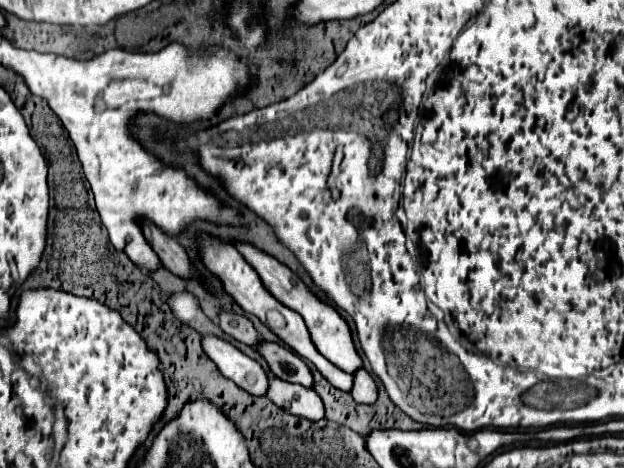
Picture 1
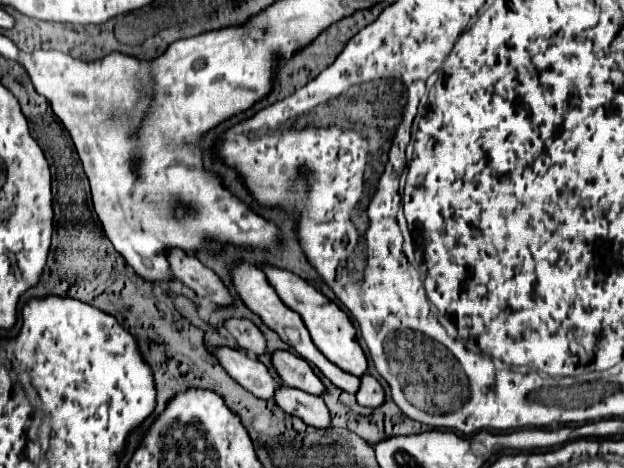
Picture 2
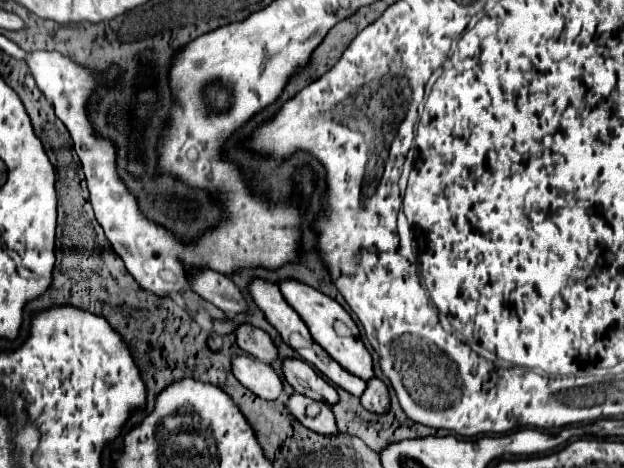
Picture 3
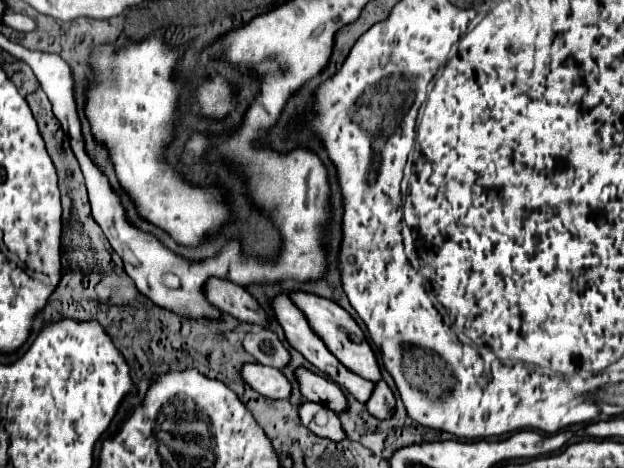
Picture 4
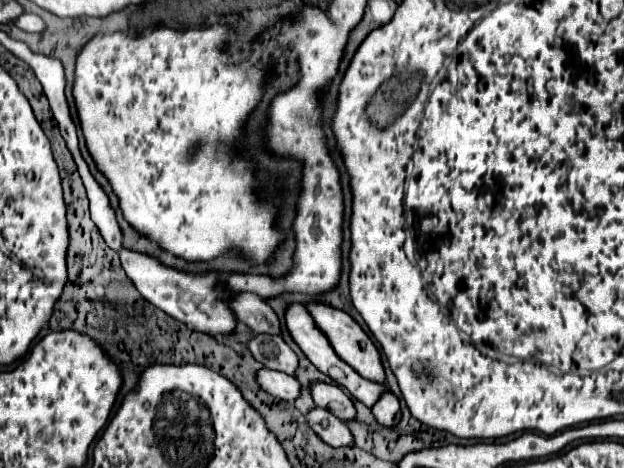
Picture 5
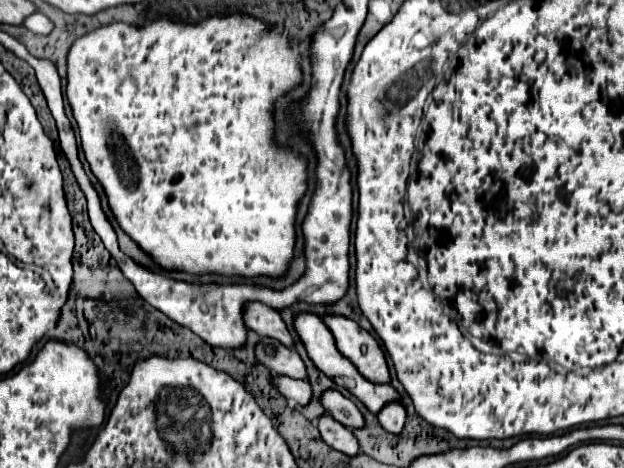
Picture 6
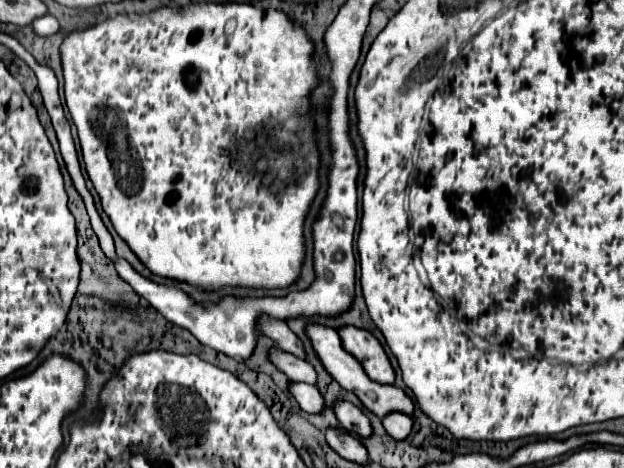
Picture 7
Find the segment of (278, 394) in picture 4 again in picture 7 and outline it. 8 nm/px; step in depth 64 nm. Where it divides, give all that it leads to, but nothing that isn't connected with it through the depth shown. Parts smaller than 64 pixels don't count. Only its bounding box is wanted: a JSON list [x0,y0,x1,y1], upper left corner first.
[288,382,324,414]

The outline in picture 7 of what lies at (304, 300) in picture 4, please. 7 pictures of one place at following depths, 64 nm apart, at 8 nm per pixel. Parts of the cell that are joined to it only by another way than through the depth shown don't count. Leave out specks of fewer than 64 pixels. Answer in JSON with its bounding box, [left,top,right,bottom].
[338,326,394,384]

